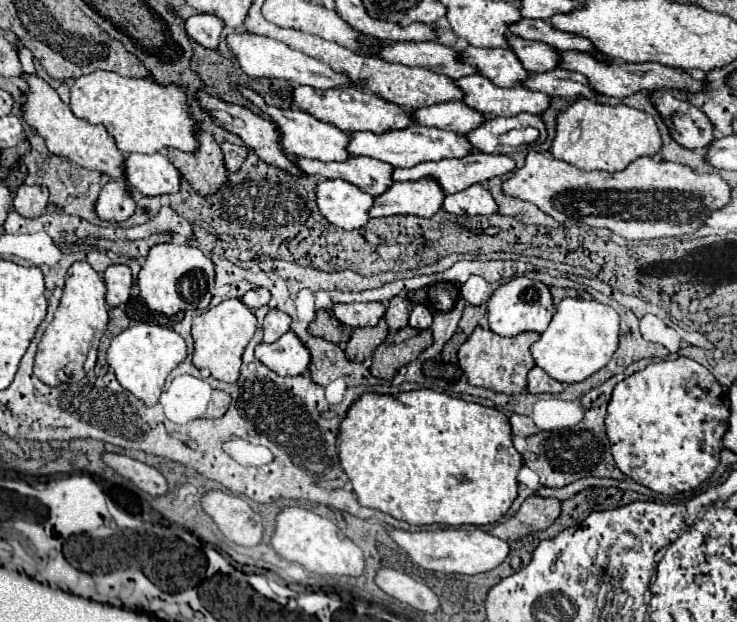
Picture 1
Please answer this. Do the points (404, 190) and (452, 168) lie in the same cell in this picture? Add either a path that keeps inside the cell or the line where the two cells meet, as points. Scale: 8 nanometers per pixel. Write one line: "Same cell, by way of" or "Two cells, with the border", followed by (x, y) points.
Two cells, with the border (394, 182), (418, 181), (419, 179), (430, 177), (436, 181), (436, 184), (439, 184), (439, 187), (443, 189), (443, 193), (446, 196)

